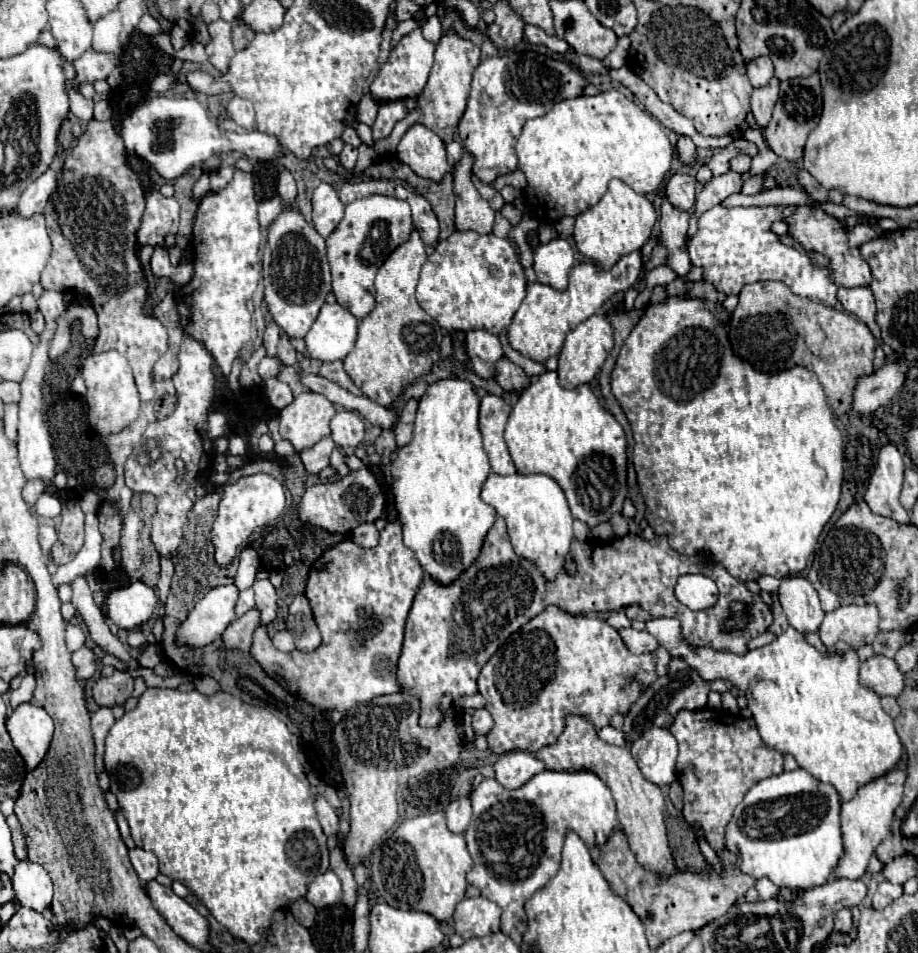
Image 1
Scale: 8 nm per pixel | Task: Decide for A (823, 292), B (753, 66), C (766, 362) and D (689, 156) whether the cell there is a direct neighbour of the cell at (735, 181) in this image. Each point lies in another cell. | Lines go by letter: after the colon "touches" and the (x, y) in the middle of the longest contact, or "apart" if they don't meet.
A: touches (707, 210)
B: apart
C: apart
D: apart

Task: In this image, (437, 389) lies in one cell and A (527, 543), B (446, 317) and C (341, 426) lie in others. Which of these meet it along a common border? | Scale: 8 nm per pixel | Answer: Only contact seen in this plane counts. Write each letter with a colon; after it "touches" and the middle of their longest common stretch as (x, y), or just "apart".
A: touches (483, 500)
B: apart
C: apart

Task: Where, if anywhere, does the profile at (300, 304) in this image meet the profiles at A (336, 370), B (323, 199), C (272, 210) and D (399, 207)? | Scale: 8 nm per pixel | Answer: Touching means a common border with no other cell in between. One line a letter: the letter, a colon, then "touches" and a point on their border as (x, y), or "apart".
A: apart
B: touches (317, 232)
C: touches (278, 213)
D: touches (328, 264)

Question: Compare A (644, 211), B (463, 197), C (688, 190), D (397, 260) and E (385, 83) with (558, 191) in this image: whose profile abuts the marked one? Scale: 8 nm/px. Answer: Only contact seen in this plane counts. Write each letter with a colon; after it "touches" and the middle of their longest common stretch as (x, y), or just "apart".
A: touches (606, 191)
B: apart
C: touches (666, 179)
D: apart
E: apart

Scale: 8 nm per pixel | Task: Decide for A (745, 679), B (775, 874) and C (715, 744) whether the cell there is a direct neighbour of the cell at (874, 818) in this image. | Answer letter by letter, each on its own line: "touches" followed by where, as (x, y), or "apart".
A: touches (873, 780)
B: touches (841, 841)
C: apart

